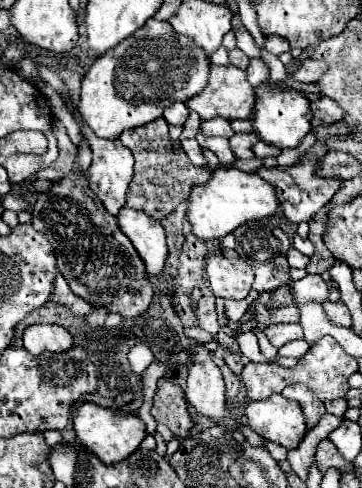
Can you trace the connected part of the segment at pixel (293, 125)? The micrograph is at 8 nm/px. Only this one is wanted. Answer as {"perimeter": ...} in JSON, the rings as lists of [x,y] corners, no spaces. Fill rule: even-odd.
{"perimeter":[[[262,83],[254,89],[256,93],[256,103],[254,103],[254,131],[256,135],[268,143],[268,145],[276,145],[280,149],[286,147],[296,147],[304,135],[310,133],[312,125],[312,111],[310,111],[310,99],[296,89],[280,89],[280,87],[272,87],[270,83]]]}

